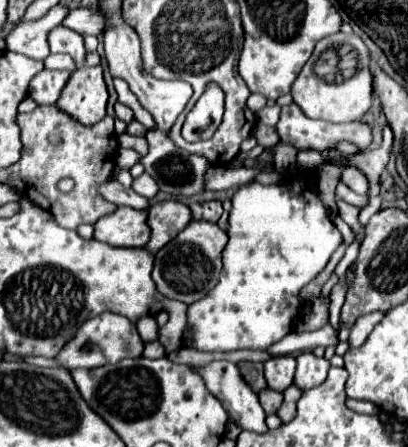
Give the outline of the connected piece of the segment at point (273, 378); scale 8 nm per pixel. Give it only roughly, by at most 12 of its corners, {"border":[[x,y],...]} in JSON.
{"border":[[294,356],[264,362],[268,388],[284,392],[292,384]]}

